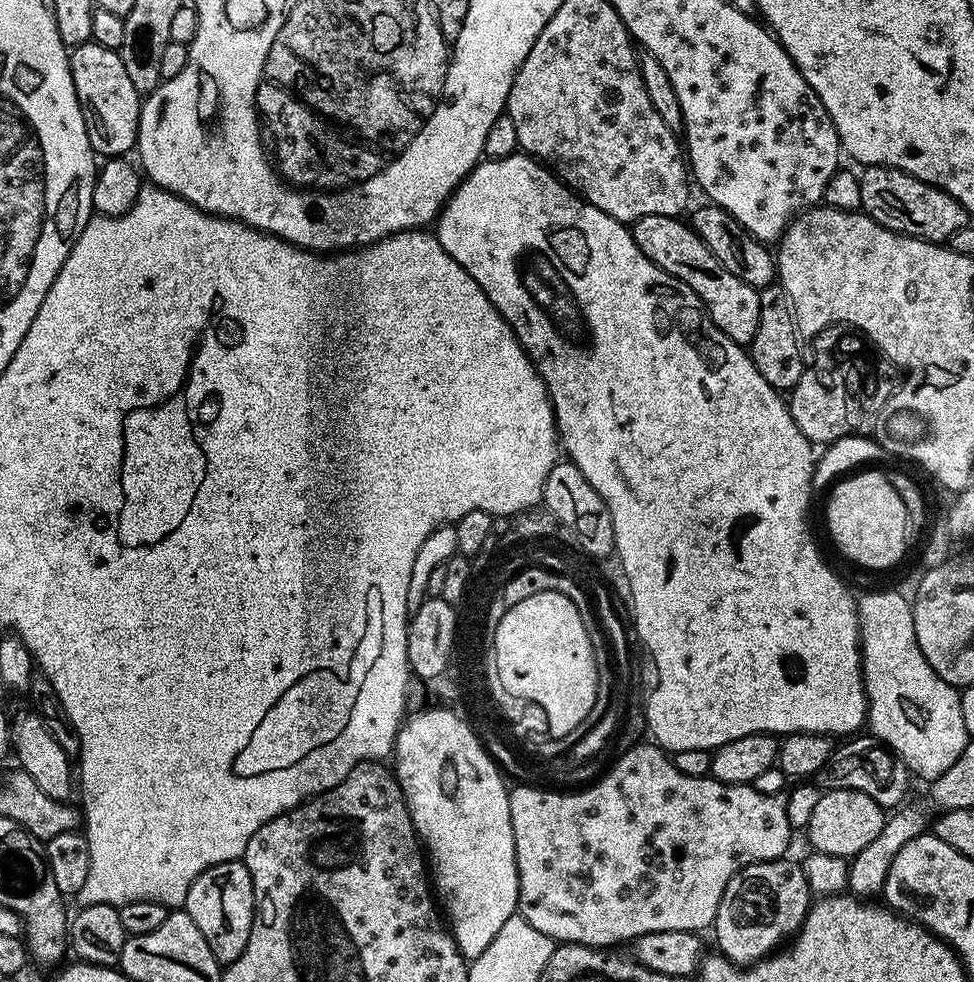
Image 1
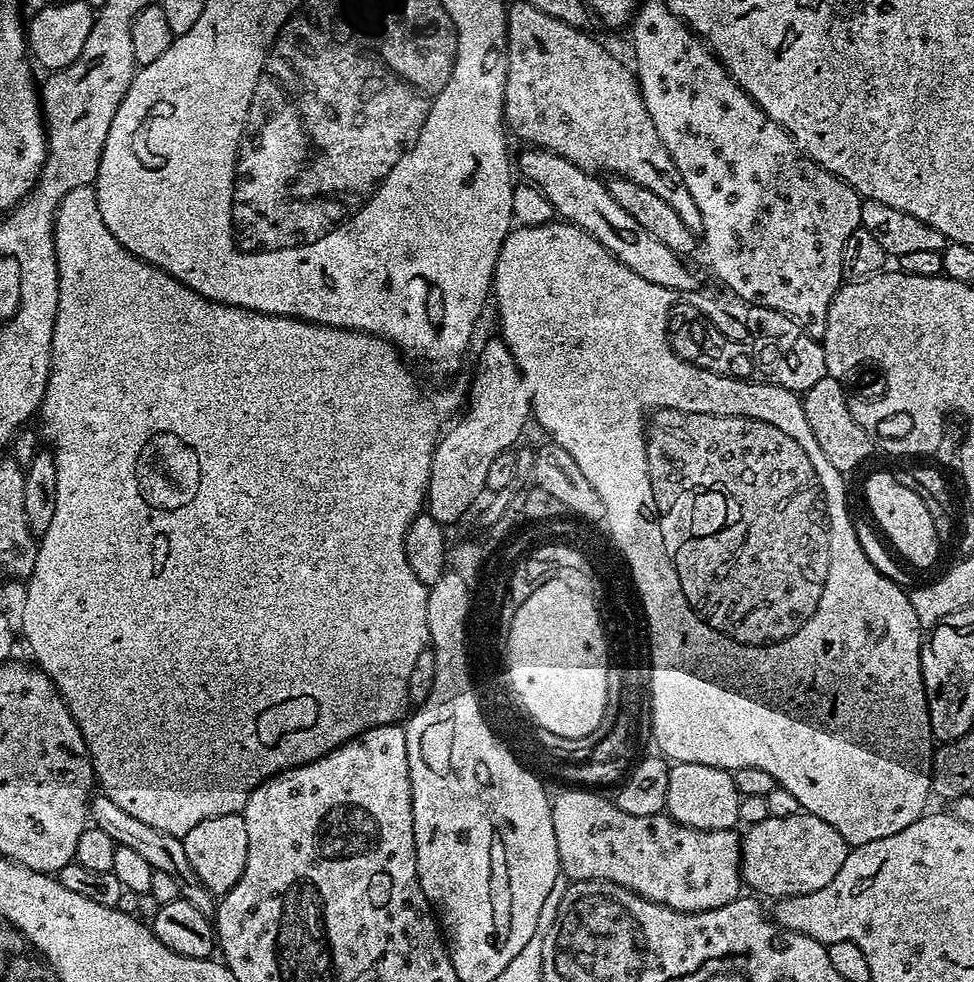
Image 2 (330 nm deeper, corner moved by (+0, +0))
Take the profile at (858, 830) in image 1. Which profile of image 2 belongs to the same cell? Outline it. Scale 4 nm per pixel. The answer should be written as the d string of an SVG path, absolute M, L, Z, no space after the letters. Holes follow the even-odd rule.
M801 810L786 818L768 816L762 822L747 825L740 841L740 875L743 883L761 897L783 898L822 890L846 862L849 844L842 834L814 814Z

